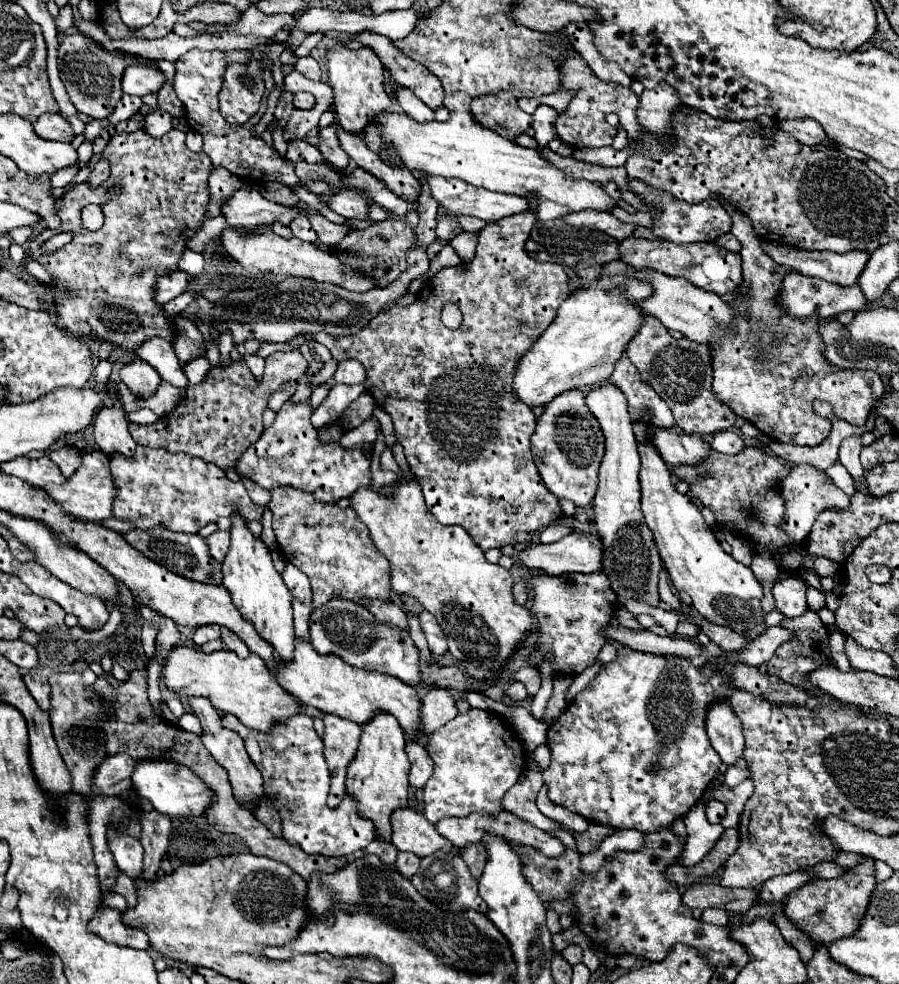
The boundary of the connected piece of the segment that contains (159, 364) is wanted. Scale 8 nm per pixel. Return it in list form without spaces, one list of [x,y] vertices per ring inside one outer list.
[[[151,338],[149,342],[145,342],[145,346],[137,350],[137,356],[151,364],[159,372],[163,382],[169,382],[177,388],[185,388],[189,384],[183,366],[179,364],[177,354],[173,352],[173,346],[163,338]]]

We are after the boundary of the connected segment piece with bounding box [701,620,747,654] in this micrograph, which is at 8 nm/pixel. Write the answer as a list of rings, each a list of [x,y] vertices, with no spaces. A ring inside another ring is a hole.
[[[701,622],[701,630],[709,636],[711,642],[715,642],[723,652],[731,654],[731,652],[741,652],[747,644],[745,638],[741,638],[739,634],[733,634],[733,630],[729,630],[727,626],[717,626],[713,622]]]

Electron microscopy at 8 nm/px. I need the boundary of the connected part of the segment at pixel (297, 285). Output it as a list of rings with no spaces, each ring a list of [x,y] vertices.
[[[423,184],[423,190],[419,194],[421,210],[419,212],[419,226],[415,228],[417,246],[413,246],[407,254],[407,270],[387,288],[373,288],[365,294],[345,290],[337,284],[329,282],[315,282],[309,278],[297,278],[297,276],[285,276],[277,284],[267,284],[259,290],[241,288],[227,294],[225,300],[217,302],[217,308],[211,314],[205,314],[203,310],[197,310],[199,320],[207,322],[209,326],[215,324],[217,332],[231,330],[235,344],[245,342],[249,338],[263,340],[263,342],[289,342],[297,334],[315,334],[315,332],[327,332],[331,336],[347,336],[355,334],[359,328],[363,328],[371,318],[377,316],[377,312],[387,304],[397,300],[405,294],[411,280],[421,278],[429,270],[429,258],[427,258],[427,246],[435,240],[435,226],[437,226],[437,202],[429,198],[429,188]]]

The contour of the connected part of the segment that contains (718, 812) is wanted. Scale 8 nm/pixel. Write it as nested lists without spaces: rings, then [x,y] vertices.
[[[709,800],[707,802],[707,820],[711,824],[721,822],[721,818],[725,816],[725,804],[721,800]]]

